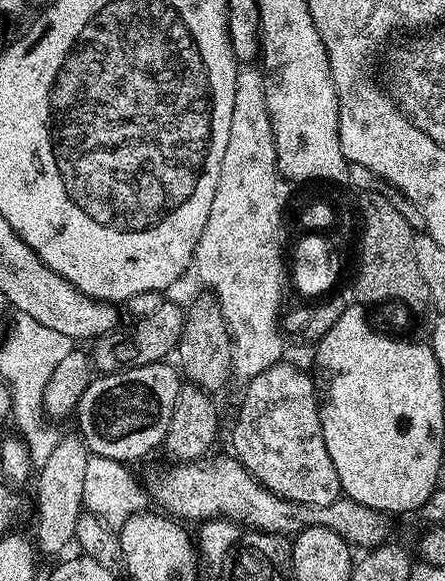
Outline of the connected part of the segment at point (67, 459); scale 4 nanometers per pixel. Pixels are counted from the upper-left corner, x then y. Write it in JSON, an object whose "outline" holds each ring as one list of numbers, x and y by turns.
{"outline":[[71,433,71,435,66,435,63,437,62,440,55,442,53,446,50,448,50,453,47,457,47,459,44,461,44,465,42,467,37,468,36,471,36,479,38,475,38,528,35,529,33,538,36,540,36,547,39,552,42,551,46,555,58,555,61,556,63,552,62,550,65,549,66,546,71,546,71,544,74,543,74,534,76,533,76,521,78,520,79,516,81,516,84,513,84,506,82,502,82,498,84,497,84,476,87,474,87,466,88,461,91,457,91,454,89,451,86,450,86,443,83,441,81,437,79,437,77,434]]}

